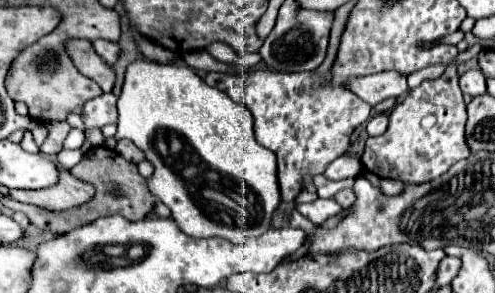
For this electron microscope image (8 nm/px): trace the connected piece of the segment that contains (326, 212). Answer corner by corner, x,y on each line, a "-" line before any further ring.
317,199
313,203
299,203
297,211
303,217
311,219
313,223
323,223
325,219
341,213
341,207
339,207
339,203
335,203
331,199

